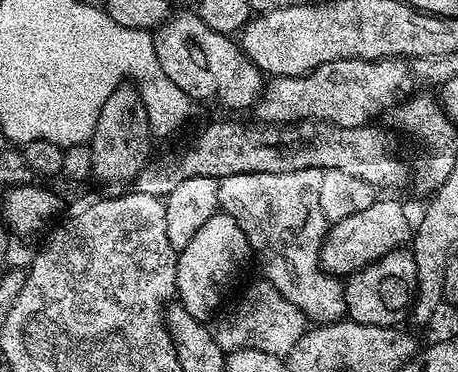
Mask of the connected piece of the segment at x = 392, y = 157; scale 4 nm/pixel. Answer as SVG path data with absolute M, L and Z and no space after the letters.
M306 119L287 125L255 126L243 127L240 123L212 123L209 127L202 128L173 159L160 159L157 163L152 161L143 167L138 178L134 180L135 190L167 197L177 185L182 185L182 181L186 181L186 177L214 177L222 180L234 173L286 173L307 167L319 167L325 171L342 169L353 177L362 177L362 181L377 189L396 187L407 175L408 178L410 175L409 168L408 171L404 168L403 161L392 152L387 137L374 127L376 125L339 127L333 123L317 123L314 119Z

